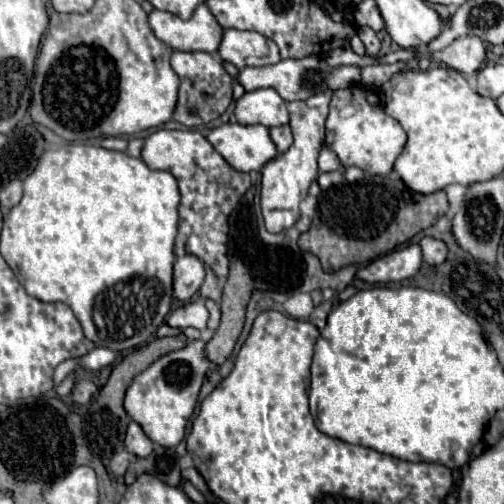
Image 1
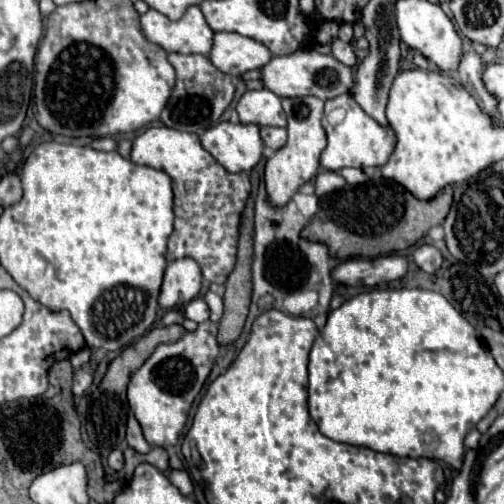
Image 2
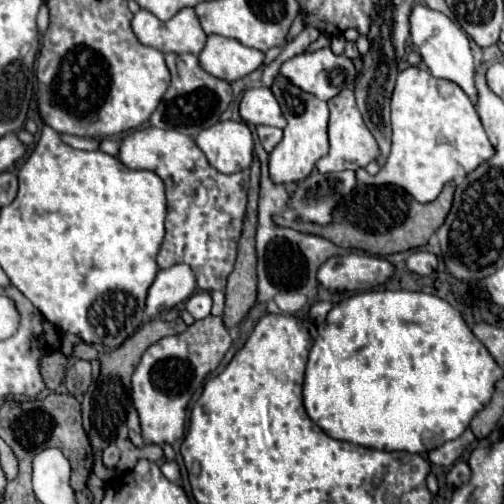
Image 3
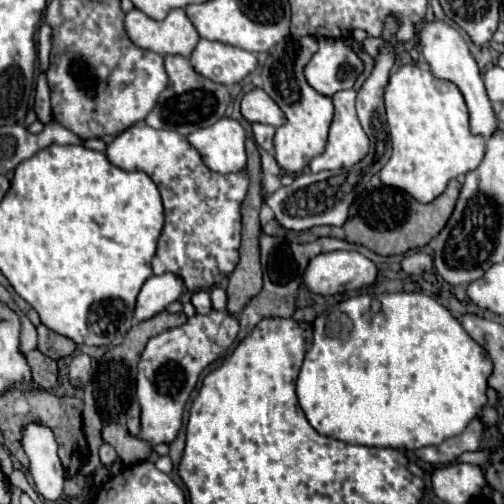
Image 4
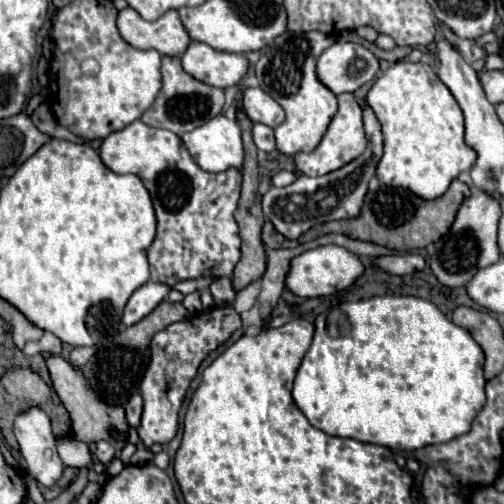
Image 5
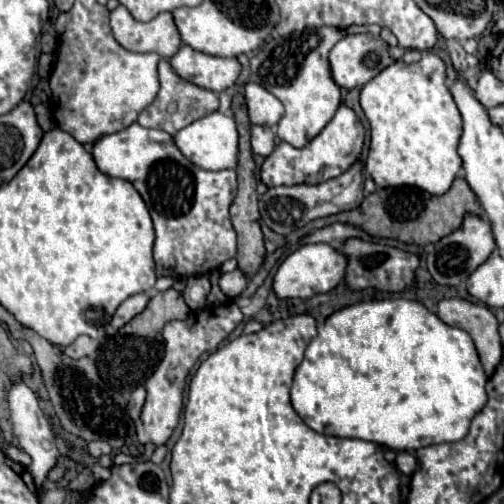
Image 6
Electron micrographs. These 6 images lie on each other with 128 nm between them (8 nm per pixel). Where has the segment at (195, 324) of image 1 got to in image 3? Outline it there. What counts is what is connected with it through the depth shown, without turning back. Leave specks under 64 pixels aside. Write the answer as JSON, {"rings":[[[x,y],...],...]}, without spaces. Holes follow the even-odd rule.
{"rings":[[[196,292],[186,300],[186,310],[194,316],[194,320],[202,320],[206,316],[210,316],[210,308],[212,308],[212,298],[208,292]]]}

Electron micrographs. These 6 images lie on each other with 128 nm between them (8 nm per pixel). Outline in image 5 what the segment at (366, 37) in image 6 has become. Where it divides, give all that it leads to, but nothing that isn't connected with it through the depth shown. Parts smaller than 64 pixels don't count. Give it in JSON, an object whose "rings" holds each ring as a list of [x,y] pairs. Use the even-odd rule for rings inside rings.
{"rings":[[[334,42],[320,54],[316,64],[318,80],[336,96],[354,92],[362,84],[374,80],[378,72],[378,58],[362,44],[354,42]]]}

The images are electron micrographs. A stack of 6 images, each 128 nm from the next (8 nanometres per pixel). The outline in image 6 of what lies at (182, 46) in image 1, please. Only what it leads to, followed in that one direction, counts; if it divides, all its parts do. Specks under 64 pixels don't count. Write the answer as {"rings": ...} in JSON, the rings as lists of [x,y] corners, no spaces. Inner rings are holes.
{"rings":[[[118,6],[110,14],[110,26],[114,38],[132,52],[156,52],[162,58],[170,58],[182,46],[170,12],[162,12],[148,22],[138,22],[124,6]]]}

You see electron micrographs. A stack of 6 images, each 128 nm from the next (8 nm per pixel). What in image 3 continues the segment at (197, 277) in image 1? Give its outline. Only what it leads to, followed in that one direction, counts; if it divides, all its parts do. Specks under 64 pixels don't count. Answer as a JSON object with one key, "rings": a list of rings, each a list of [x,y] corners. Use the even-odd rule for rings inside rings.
{"rings":[[[174,264],[172,268],[160,270],[154,284],[148,290],[146,314],[156,316],[164,310],[172,310],[186,302],[196,290],[196,278],[188,264]]]}

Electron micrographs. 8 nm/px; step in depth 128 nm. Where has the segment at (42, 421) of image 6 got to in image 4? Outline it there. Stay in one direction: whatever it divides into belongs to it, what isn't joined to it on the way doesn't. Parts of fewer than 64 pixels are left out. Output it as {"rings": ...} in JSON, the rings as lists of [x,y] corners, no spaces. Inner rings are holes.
{"rings":[[[28,424],[22,436],[24,452],[30,460],[30,476],[36,492],[50,502],[56,502],[64,494],[64,468],[58,458],[58,444],[50,428],[40,424]]]}

